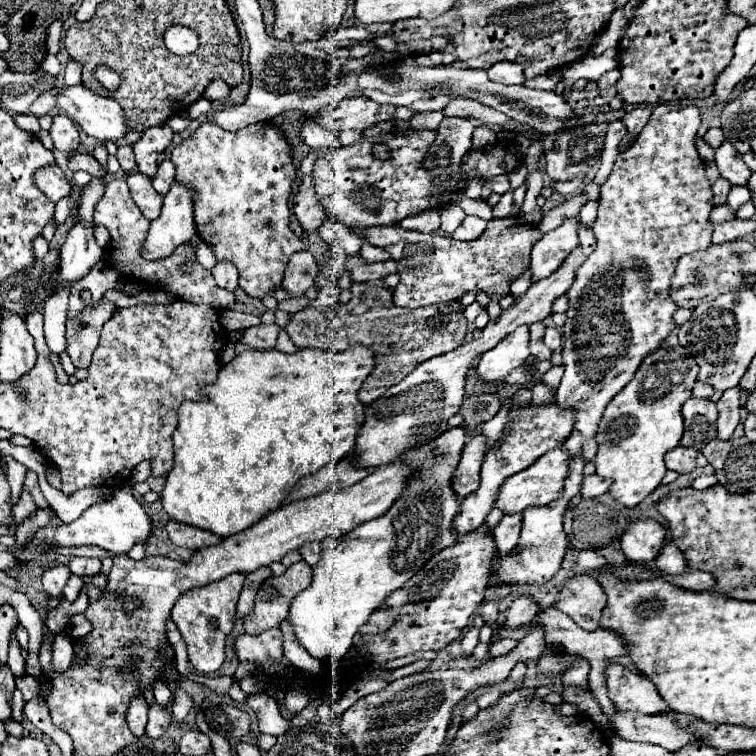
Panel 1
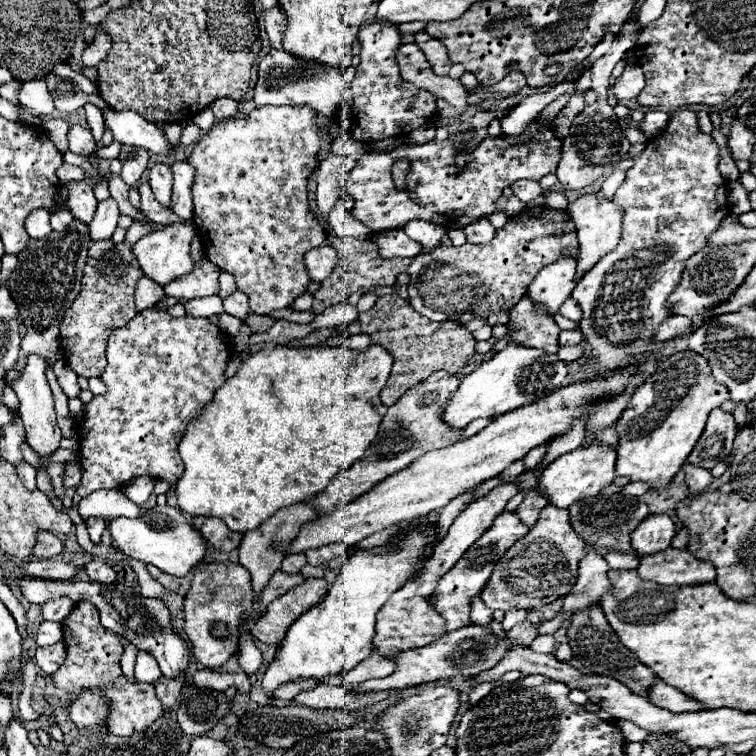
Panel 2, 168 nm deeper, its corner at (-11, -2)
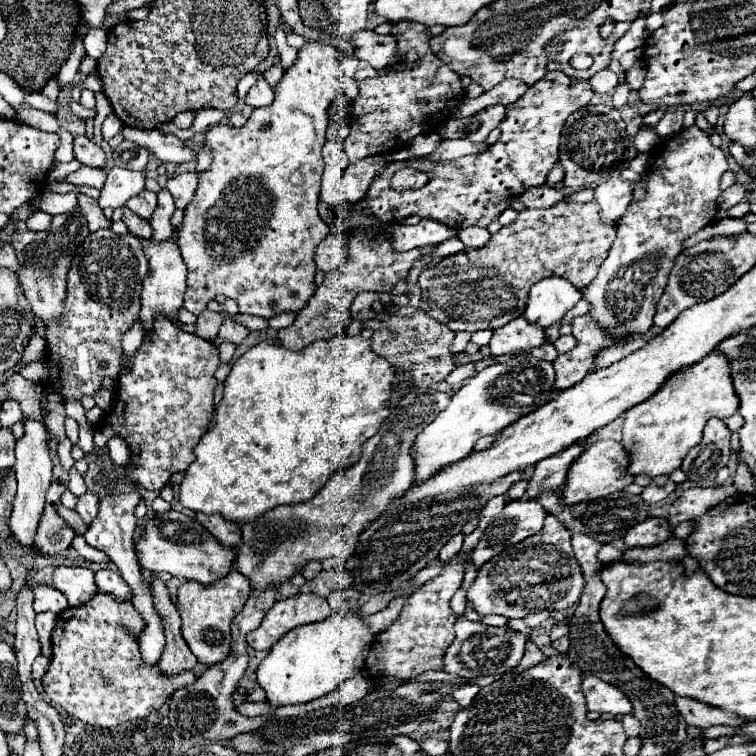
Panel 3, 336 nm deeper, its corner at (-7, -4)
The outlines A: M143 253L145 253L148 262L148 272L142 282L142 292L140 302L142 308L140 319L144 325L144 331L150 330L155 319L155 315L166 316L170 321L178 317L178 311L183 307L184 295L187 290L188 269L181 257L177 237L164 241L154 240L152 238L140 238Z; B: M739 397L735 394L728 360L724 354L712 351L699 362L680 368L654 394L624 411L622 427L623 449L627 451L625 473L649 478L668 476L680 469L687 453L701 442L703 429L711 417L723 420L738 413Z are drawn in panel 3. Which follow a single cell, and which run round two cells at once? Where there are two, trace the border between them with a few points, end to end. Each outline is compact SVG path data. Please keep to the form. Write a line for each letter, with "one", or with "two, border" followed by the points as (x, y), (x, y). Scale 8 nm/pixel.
A: one
B: one

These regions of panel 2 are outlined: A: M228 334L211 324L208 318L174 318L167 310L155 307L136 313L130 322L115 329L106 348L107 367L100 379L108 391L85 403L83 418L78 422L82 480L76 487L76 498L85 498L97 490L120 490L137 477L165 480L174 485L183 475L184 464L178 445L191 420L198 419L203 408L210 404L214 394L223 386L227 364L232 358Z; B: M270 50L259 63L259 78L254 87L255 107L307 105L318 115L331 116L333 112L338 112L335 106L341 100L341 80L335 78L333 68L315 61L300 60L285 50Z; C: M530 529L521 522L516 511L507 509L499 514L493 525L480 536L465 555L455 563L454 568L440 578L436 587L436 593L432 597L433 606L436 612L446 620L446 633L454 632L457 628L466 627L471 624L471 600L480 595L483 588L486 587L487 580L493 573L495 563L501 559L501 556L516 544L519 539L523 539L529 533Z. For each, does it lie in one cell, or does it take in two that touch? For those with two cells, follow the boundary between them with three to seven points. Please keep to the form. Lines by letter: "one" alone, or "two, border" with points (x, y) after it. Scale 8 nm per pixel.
A: one
B: one
C: one

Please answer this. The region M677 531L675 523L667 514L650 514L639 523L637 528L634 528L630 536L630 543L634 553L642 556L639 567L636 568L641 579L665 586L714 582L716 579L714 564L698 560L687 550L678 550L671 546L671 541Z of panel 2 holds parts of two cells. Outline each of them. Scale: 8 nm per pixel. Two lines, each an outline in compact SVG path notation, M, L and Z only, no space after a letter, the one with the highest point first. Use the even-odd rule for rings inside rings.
M650 514L630 536L634 553L649 556L666 550L677 534L675 523L667 514Z
M671 545L657 554L642 556L636 568L641 579L665 586L683 586L714 582L714 564L698 560L687 550L678 550Z

